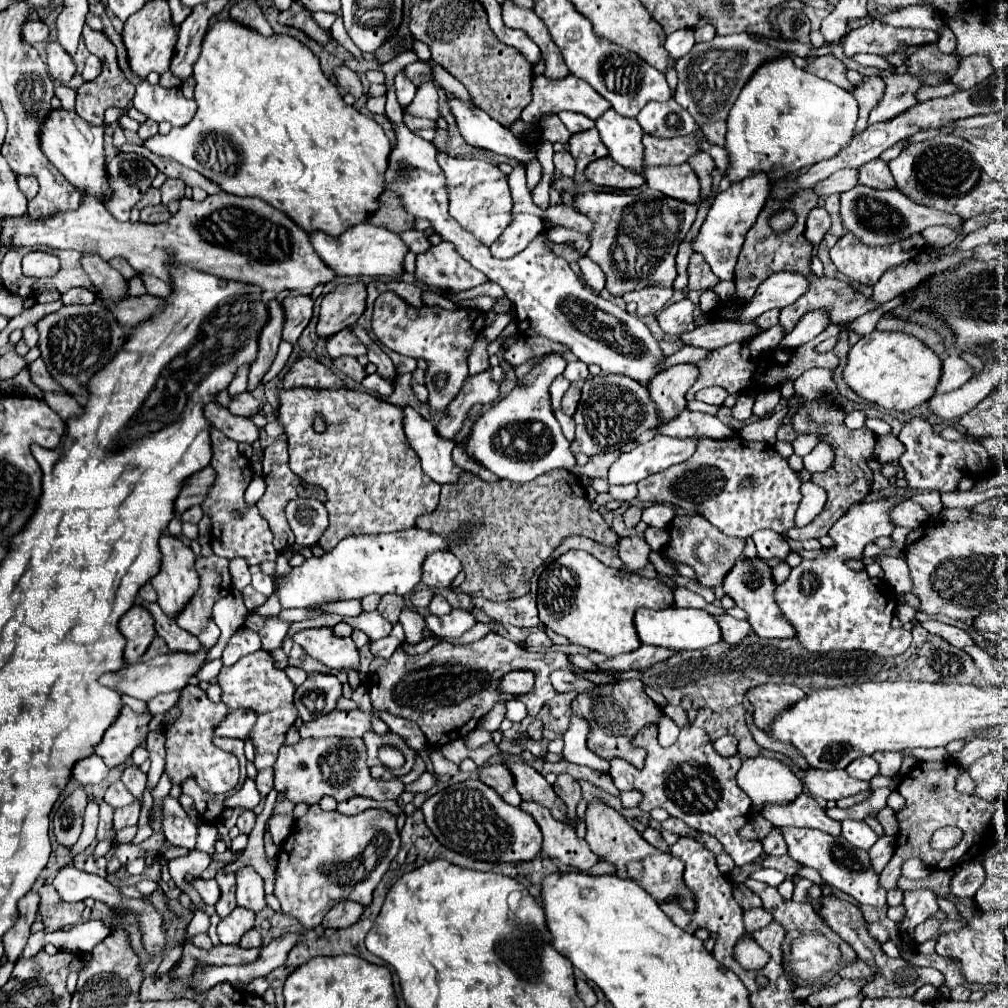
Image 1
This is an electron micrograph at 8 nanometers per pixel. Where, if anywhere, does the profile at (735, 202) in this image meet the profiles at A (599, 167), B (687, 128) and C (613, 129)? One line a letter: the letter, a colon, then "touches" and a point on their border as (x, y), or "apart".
A: apart
B: apart
C: apart

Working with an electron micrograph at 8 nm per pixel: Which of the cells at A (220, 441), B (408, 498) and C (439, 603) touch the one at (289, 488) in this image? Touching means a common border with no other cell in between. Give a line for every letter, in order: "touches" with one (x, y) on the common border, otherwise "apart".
A: touches (269, 528)
B: touches (294, 471)
C: apart

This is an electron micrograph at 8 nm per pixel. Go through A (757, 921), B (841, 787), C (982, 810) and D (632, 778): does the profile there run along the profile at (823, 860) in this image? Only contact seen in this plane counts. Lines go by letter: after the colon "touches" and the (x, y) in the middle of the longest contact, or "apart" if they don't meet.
A: apart
B: apart
C: touches (880, 883)
D: touches (794, 859)

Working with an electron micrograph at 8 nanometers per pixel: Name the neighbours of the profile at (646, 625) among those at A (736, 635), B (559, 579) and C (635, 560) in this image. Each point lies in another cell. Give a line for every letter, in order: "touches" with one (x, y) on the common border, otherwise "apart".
A: touches (719, 628)
B: touches (651, 609)
C: apart

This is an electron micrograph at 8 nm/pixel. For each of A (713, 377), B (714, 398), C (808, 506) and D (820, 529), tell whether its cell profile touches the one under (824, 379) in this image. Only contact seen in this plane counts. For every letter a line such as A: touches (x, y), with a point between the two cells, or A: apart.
A: touches (811, 368)
B: apart
C: apart
D: touches (808, 400)

